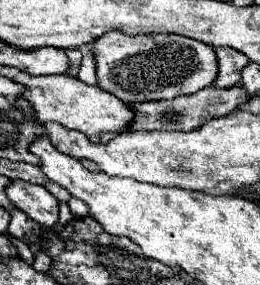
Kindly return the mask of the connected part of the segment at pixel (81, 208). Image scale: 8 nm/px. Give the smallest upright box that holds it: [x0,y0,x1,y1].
[68,197,89,218]

